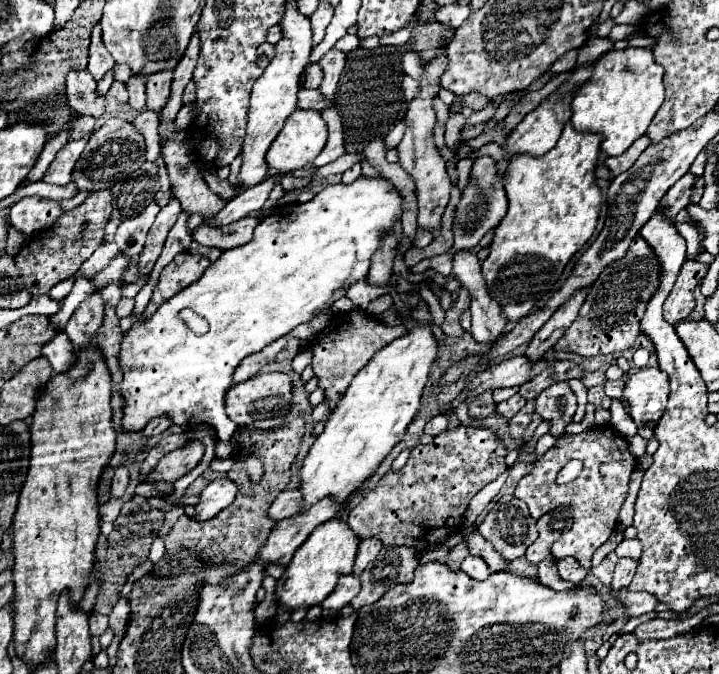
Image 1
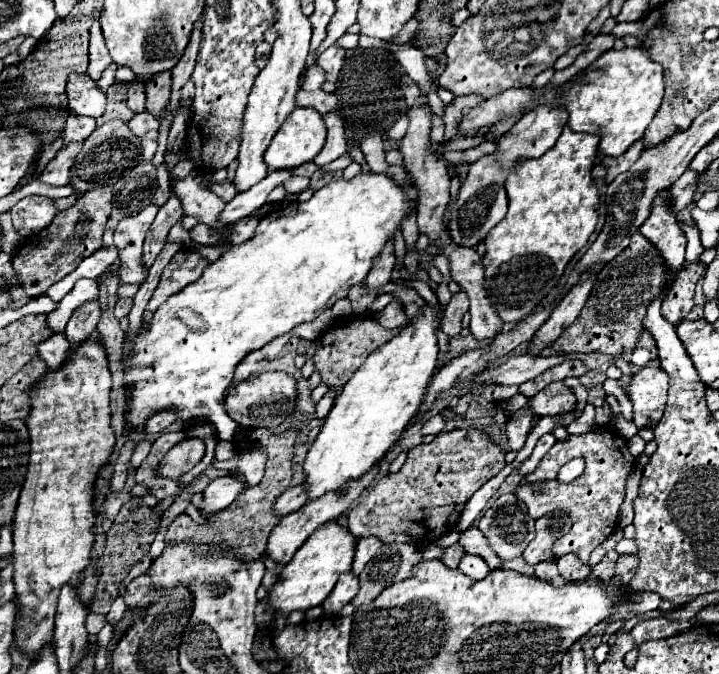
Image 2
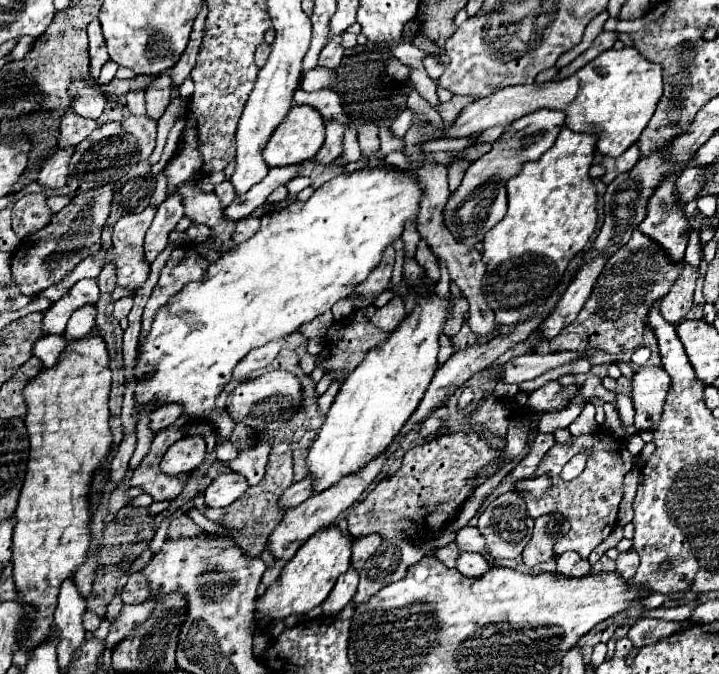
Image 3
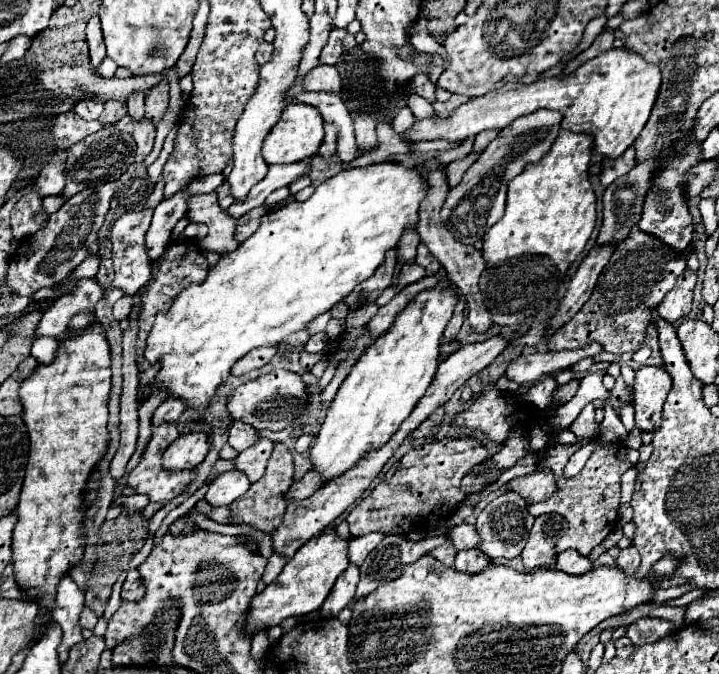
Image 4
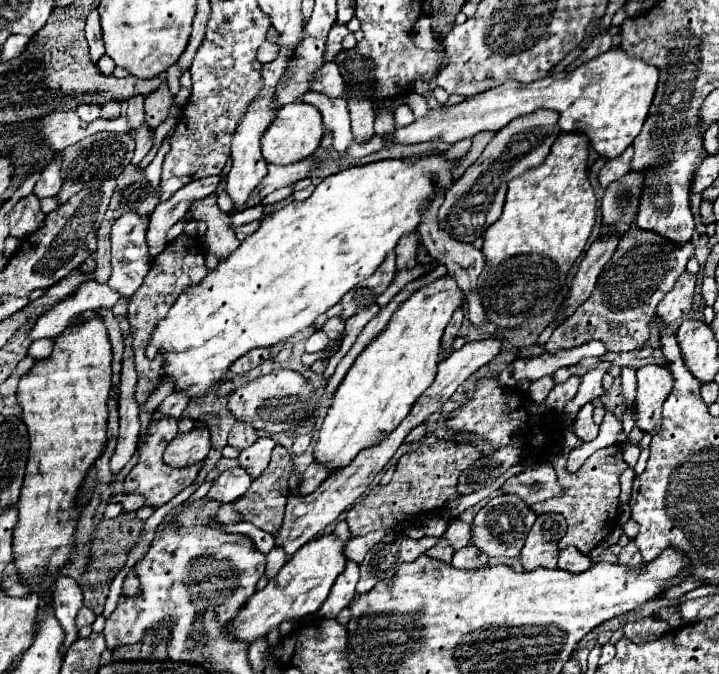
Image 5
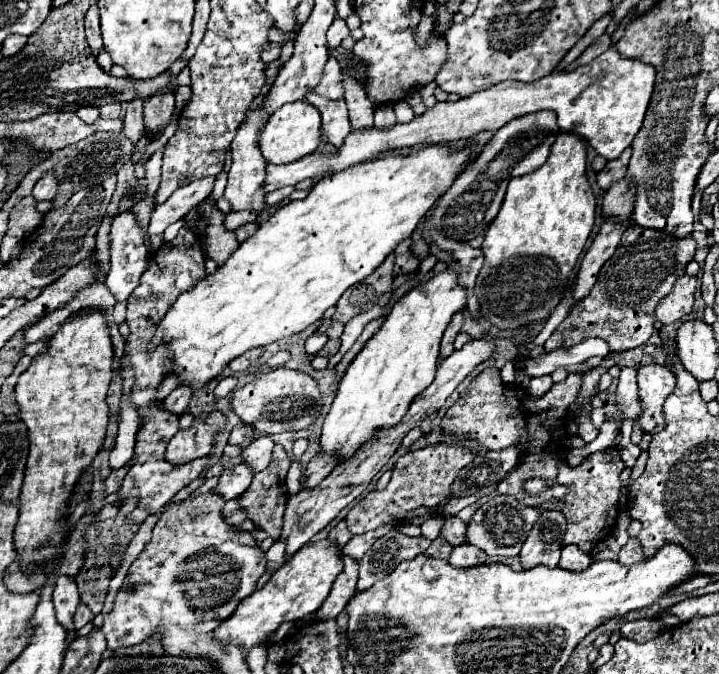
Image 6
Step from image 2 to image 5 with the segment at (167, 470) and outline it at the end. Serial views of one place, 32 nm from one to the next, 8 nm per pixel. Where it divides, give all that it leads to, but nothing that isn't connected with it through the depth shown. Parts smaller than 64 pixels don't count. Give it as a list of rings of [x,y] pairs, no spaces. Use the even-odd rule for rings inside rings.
[[[196,426],[190,432],[178,434],[164,452],[164,462],[172,468],[190,466],[198,460],[204,460],[210,452],[210,428]]]

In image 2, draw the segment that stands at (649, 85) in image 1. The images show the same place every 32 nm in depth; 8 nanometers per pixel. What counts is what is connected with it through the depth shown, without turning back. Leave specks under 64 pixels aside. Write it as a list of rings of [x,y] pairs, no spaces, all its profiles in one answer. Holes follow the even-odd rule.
[[[622,48],[622,50],[608,50],[604,52],[598,60],[594,60],[582,74],[582,78],[574,78],[574,80],[568,80],[564,82],[562,86],[556,86],[556,88],[530,88],[530,86],[524,86],[524,88],[508,88],[492,98],[486,98],[484,102],[480,102],[478,106],[470,108],[468,114],[462,116],[460,124],[458,124],[458,136],[464,136],[472,130],[482,130],[482,128],[488,128],[488,126],[494,126],[506,118],[512,118],[512,116],[522,116],[534,108],[538,108],[540,104],[552,104],[552,106],[564,106],[568,110],[568,126],[574,130],[574,132],[588,132],[588,134],[596,134],[600,136],[600,144],[598,144],[598,150],[606,156],[620,156],[624,154],[636,140],[642,138],[644,130],[648,128],[650,120],[654,118],[660,102],[662,102],[662,96],[664,96],[664,82],[662,82],[662,66],[652,62],[648,52],[644,52],[642,48]]]

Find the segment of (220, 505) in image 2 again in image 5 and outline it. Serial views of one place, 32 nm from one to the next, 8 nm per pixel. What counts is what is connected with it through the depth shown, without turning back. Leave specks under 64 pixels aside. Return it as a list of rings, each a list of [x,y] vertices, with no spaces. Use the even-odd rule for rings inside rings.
[[[236,466],[236,468],[220,474],[216,484],[210,488],[208,498],[220,500],[220,502],[234,502],[236,498],[240,498],[248,490],[250,482],[252,482],[252,478],[246,472],[246,468]]]

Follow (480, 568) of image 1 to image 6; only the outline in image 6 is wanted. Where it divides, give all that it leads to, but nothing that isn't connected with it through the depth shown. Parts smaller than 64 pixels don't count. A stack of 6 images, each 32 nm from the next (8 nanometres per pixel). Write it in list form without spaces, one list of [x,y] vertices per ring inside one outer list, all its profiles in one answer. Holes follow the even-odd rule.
[[[460,544],[460,548],[454,548],[448,562],[456,568],[468,568],[468,566],[478,566],[486,562],[484,552],[480,548],[472,548],[470,544]]]

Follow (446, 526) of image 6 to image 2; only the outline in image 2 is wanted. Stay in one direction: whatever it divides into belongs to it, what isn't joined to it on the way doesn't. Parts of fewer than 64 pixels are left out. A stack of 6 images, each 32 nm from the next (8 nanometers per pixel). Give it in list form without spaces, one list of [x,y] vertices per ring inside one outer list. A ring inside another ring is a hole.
[[[470,526],[468,530],[464,530],[464,532],[460,534],[458,544],[460,544],[468,554],[478,554],[478,556],[482,556],[482,558],[486,560],[486,564],[490,566],[490,570],[500,568],[500,560],[498,560],[498,556],[490,550],[486,538],[482,536],[482,532],[480,532],[478,528]]]

